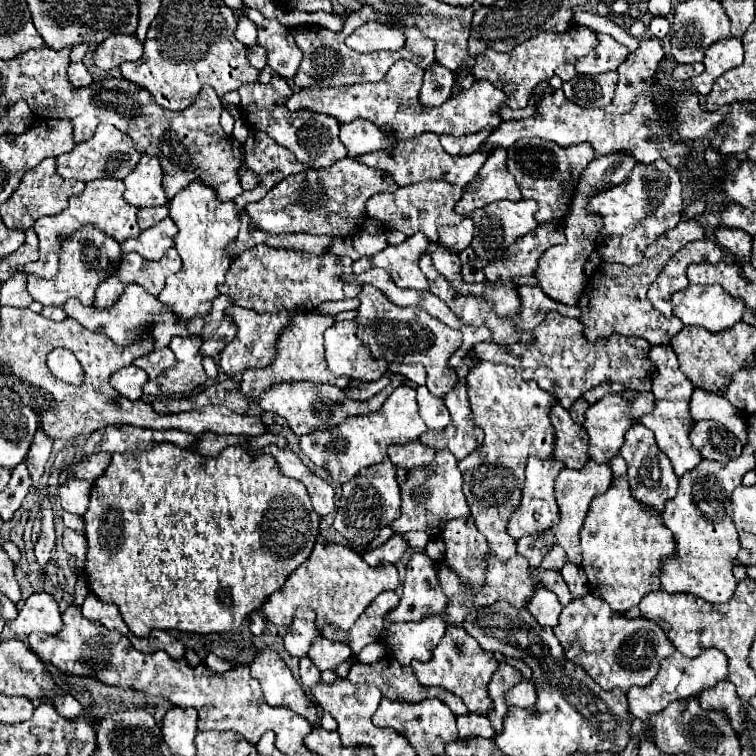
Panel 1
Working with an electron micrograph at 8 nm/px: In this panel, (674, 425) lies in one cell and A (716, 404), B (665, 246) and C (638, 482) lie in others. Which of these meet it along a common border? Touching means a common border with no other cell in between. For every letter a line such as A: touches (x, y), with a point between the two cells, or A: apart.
A: touches (689, 408)
B: touches (660, 344)
C: touches (659, 448)

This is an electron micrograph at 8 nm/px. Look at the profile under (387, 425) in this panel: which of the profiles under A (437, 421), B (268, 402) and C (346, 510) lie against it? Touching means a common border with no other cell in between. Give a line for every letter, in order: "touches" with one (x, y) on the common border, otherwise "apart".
A: touches (418, 411)
B: touches (353, 415)
C: touches (364, 468)

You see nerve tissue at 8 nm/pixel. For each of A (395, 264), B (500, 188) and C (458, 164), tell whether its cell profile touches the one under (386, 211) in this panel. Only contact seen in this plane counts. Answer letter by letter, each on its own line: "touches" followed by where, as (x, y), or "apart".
A: touches (424, 236)
B: touches (456, 203)
C: touches (433, 179)

